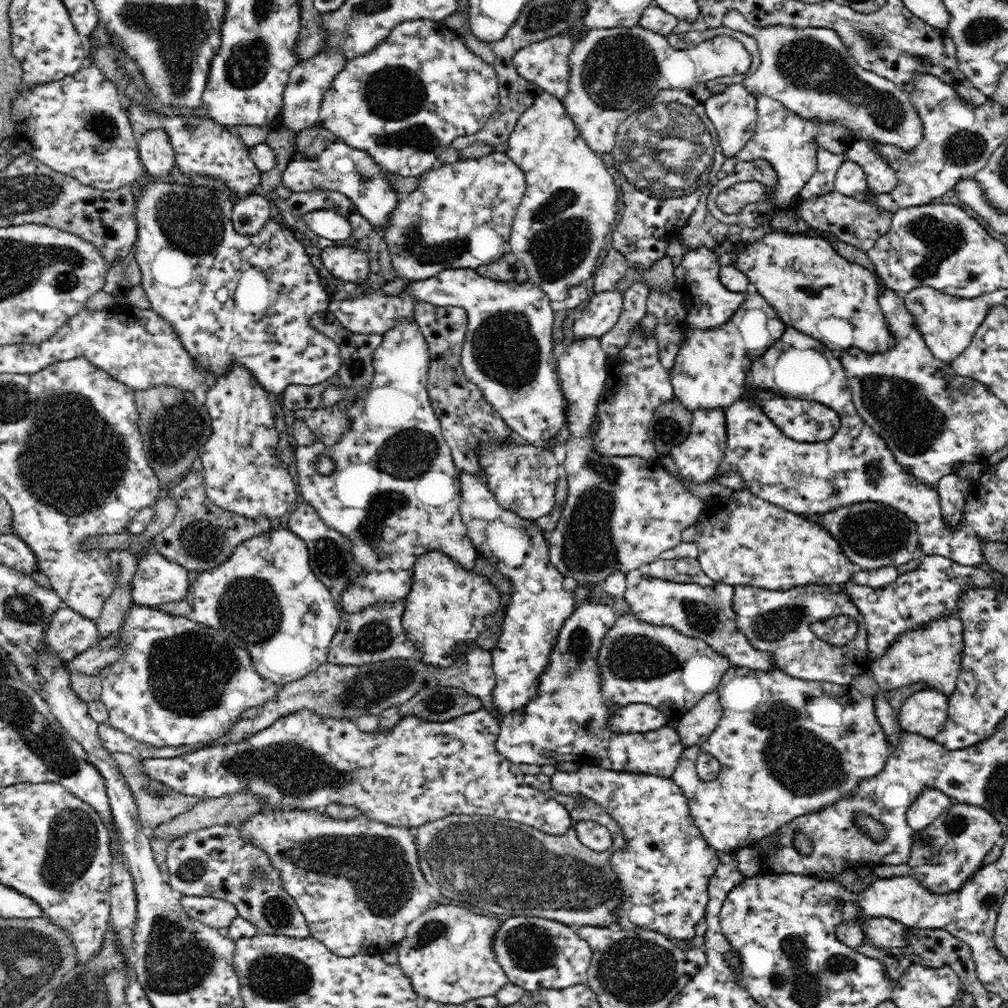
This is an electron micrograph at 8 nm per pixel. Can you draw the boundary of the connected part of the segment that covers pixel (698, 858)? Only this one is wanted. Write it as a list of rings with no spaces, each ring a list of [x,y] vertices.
[[[584,765],[583,767],[579,767],[579,769],[573,773],[568,771],[560,774],[556,771],[556,773],[551,776],[551,785],[556,792],[569,795],[576,792],[576,794],[586,796],[590,801],[596,801],[596,804],[604,807],[606,811],[608,811],[608,814],[610,814],[610,816],[612,816],[612,818],[620,825],[622,833],[624,833],[625,849],[616,850],[616,852],[610,856],[610,865],[612,865],[612,870],[618,874],[618,884],[619,886],[622,886],[622,894],[624,894],[624,904],[622,904],[622,908],[620,908],[620,912],[618,912],[618,916],[620,916],[620,926],[624,929],[640,928],[653,930],[657,933],[671,936],[672,938],[691,939],[695,935],[696,923],[704,918],[706,914],[709,901],[709,894],[707,891],[709,878],[712,878],[712,875],[716,872],[716,868],[720,866],[720,858],[718,858],[718,851],[706,842],[704,835],[702,835],[700,829],[697,828],[696,823],[690,814],[688,798],[684,796],[684,793],[682,793],[674,780],[672,780],[672,777],[661,777],[654,774],[644,773],[621,773],[615,770]]]

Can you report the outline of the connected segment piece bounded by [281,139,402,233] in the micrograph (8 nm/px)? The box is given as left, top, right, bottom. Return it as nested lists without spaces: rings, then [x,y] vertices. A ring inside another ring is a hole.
[[[340,139],[325,147],[314,160],[304,160],[297,153],[291,157],[291,162],[284,170],[281,182],[284,186],[290,187],[293,193],[310,192],[310,190],[331,190],[341,192],[347,196],[357,211],[373,226],[378,232],[384,232],[384,226],[388,224],[388,214],[396,208],[396,204],[402,199],[399,192],[392,187],[383,170],[370,154],[364,150],[358,150],[348,146]]]

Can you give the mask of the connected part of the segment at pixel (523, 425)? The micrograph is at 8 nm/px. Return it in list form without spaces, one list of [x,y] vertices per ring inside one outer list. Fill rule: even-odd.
[[[474,267],[441,270],[438,274],[435,274],[430,278],[411,281],[409,282],[409,285],[410,288],[404,289],[399,295],[394,295],[393,297],[388,297],[386,293],[379,291],[368,291],[361,297],[352,297],[343,301],[331,301],[328,309],[340,321],[340,324],[344,328],[347,328],[354,334],[382,335],[386,330],[389,330],[390,327],[396,326],[397,320],[402,316],[414,316],[413,308],[416,302],[430,302],[434,306],[459,306],[467,311],[468,317],[467,334],[461,352],[461,365],[463,366],[464,374],[467,375],[467,378],[470,379],[472,383],[475,383],[476,386],[480,387],[488,404],[491,404],[494,407],[494,410],[496,410],[496,412],[498,412],[498,414],[504,419],[504,422],[511,427],[514,434],[522,438],[522,440],[528,441],[528,443],[536,444],[536,440],[550,440],[550,438],[554,438],[562,426],[566,426],[567,428],[567,422],[570,420],[570,414],[567,414],[567,397],[563,394],[562,386],[560,386],[560,374],[558,374],[557,366],[550,364],[550,354],[552,354],[552,347],[554,346],[554,343],[552,342],[554,311],[552,311],[552,306],[550,306],[551,300],[549,299],[549,296],[539,286],[530,282],[500,282],[499,279],[484,278],[483,275],[480,275],[478,271],[474,269]]]

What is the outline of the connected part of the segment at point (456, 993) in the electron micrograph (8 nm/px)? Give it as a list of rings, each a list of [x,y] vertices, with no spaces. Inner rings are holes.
[[[439,904],[408,923],[404,940],[396,946],[399,967],[411,979],[420,1001],[462,1004],[475,998],[491,997],[509,983],[496,962],[494,940],[501,920],[480,916],[458,905]]]

